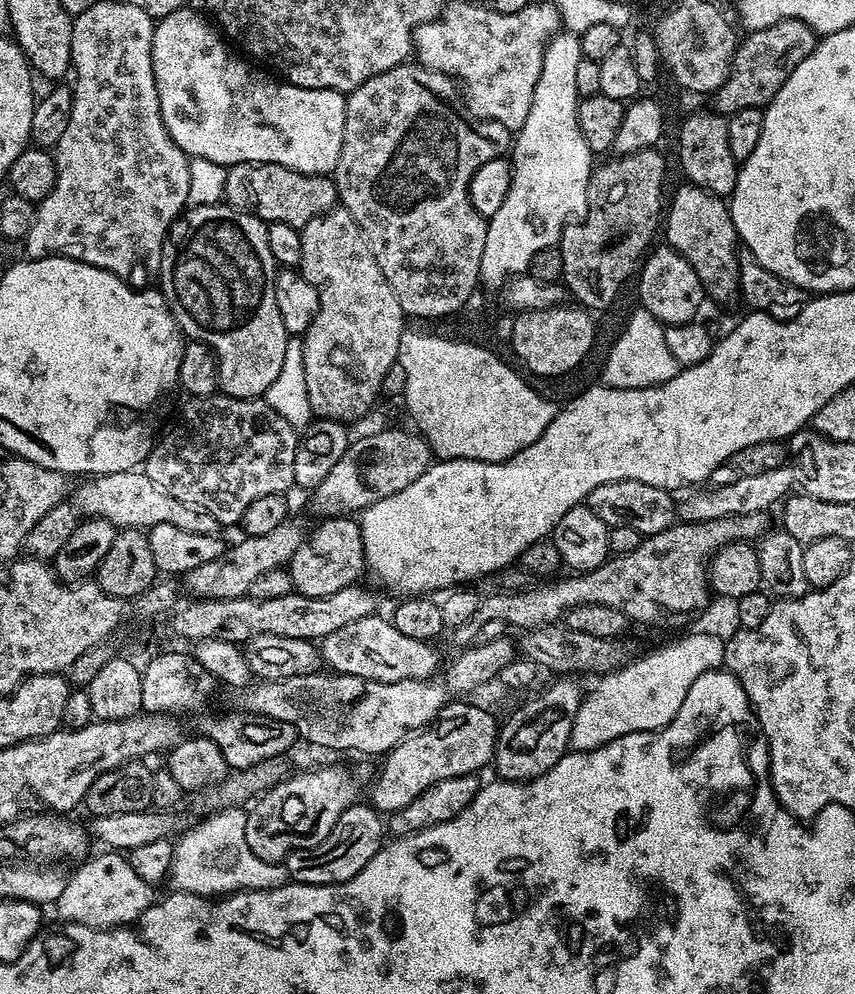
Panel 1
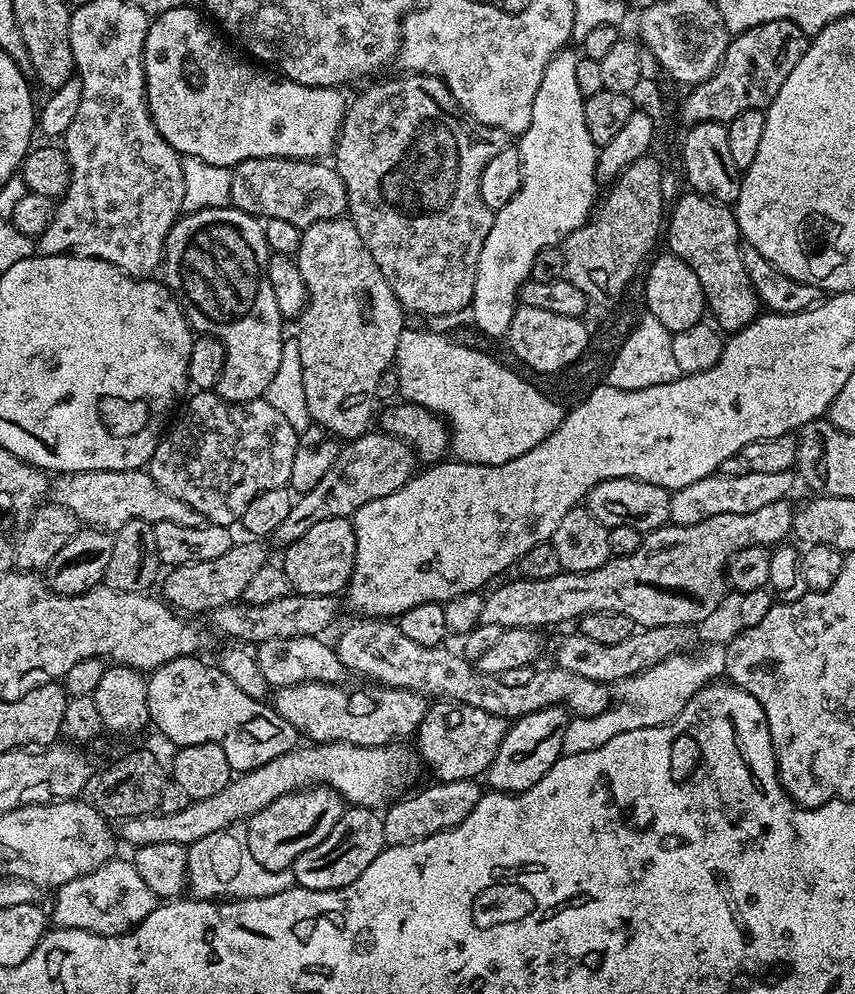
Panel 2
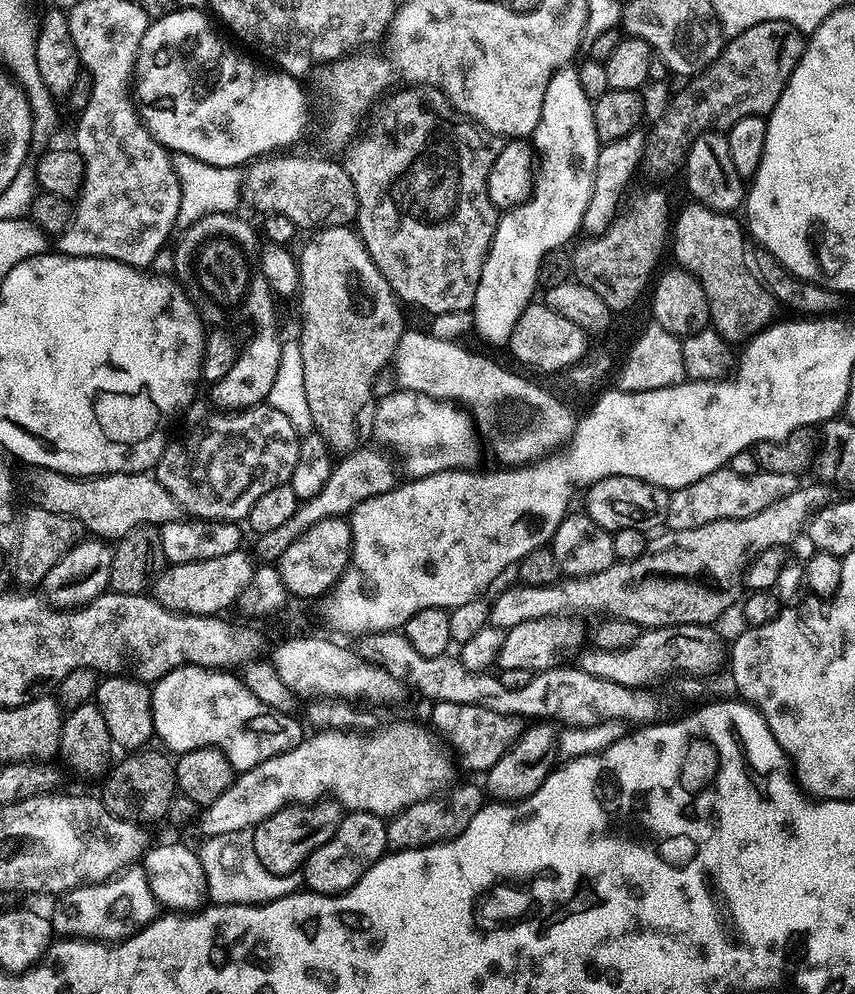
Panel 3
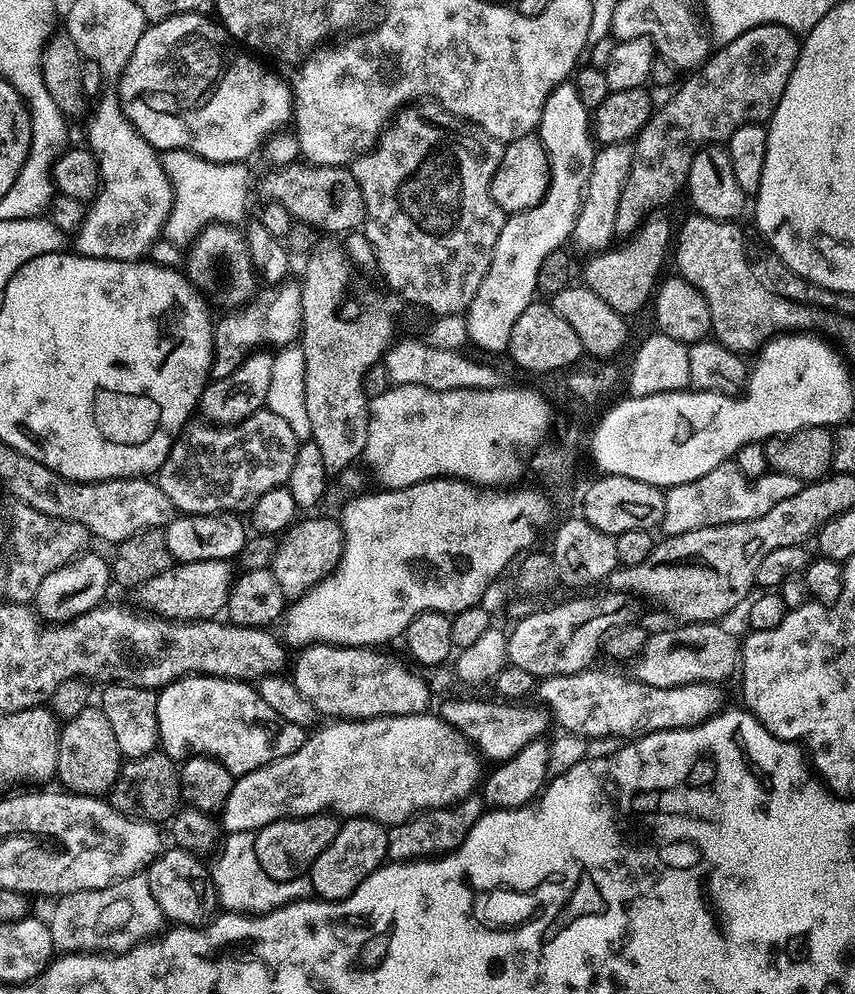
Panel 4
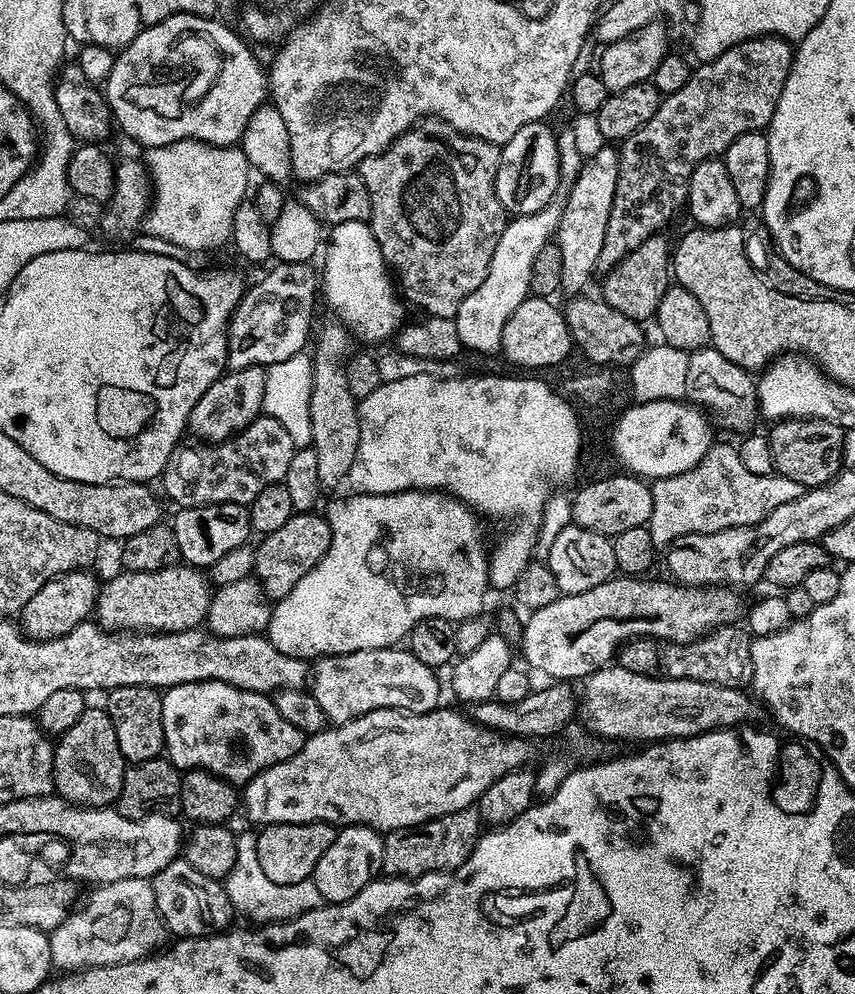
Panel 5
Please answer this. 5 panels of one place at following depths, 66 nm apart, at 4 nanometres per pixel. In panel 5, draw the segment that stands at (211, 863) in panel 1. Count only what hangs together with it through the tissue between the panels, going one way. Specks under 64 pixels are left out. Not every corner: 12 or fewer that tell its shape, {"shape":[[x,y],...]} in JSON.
{"shape":[[257,833],[236,837],[222,883],[256,926],[282,924],[325,903],[311,878],[279,884],[258,862]]}

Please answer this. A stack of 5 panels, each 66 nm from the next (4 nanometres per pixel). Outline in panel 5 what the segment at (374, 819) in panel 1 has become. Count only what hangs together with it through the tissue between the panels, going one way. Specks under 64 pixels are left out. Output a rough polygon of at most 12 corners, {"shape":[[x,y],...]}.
{"shape":[[349,824],[311,880],[329,904],[384,871],[384,836]]}

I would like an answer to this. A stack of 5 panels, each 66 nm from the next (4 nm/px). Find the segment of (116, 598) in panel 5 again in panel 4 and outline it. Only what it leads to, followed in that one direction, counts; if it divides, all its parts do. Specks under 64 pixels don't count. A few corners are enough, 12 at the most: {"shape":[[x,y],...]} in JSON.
{"shape":[[226,560],[173,563],[135,589],[139,607],[166,620],[225,611]]}

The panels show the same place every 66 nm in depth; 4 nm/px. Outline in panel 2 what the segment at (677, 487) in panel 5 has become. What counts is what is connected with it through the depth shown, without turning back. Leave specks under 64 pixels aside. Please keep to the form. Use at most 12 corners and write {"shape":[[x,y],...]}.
{"shape":[[792,472],[713,474],[671,493],[668,519],[750,514],[785,499]]}

